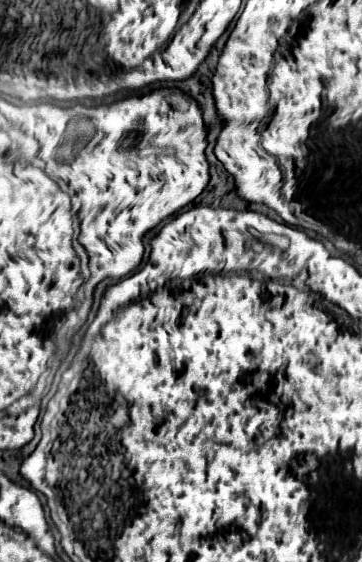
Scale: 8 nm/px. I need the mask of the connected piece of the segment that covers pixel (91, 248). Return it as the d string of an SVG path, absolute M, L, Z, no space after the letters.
M159 89L143 97L127 97L113 105L71 109L53 103L27 107L27 119L21 129L41 141L37 157L45 163L45 173L55 175L81 199L79 209L79 243L89 255L89 281L85 291L93 289L101 279L121 279L141 263L144 246L141 237L159 221L191 203L209 183L209 163L205 159L207 129L203 125L201 107L179 89Z

